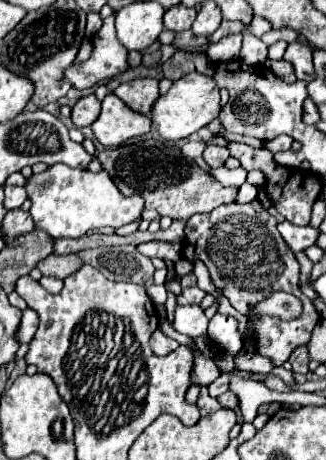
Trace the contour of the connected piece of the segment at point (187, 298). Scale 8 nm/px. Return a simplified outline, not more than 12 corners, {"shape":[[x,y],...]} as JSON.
{"shape":[[185,288],[177,304],[201,304],[205,292],[201,288]]}

